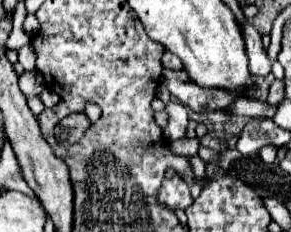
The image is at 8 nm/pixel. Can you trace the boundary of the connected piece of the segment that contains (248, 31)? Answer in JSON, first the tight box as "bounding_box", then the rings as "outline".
{"bounding_box":[243,25,271,75],"outline":[[[243,25],[243,39],[245,39],[245,51],[249,59],[249,71],[253,75],[269,75],[271,63],[267,59],[267,53],[261,43],[261,35],[253,25]]]}

